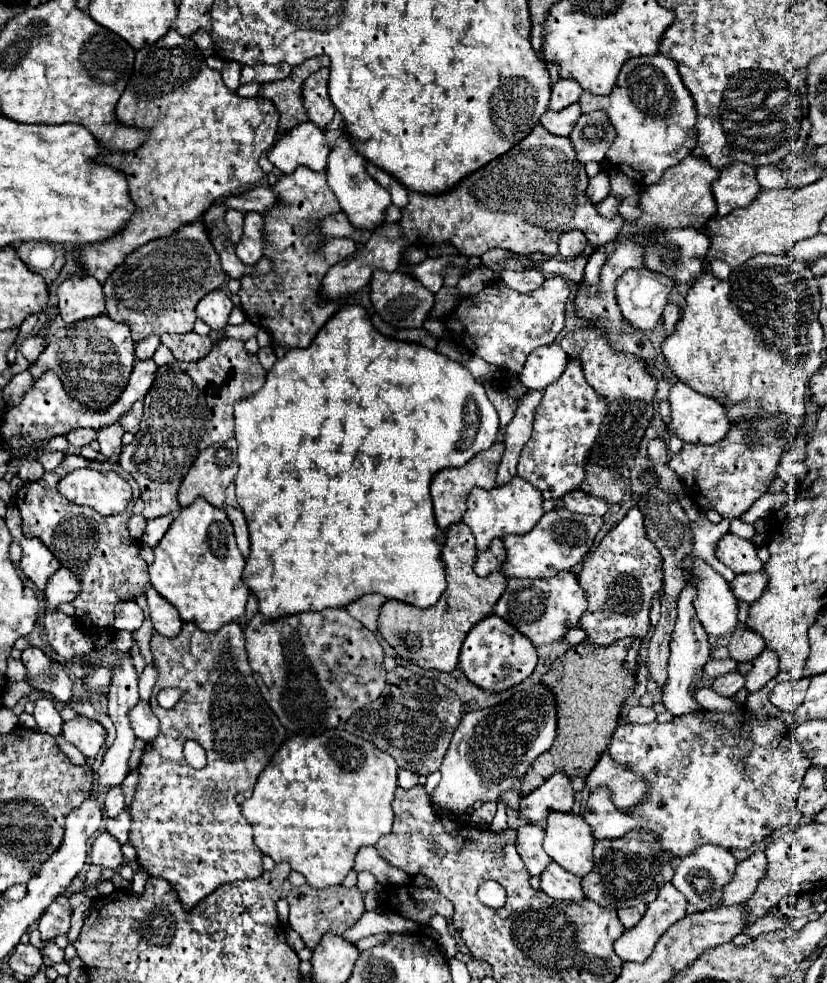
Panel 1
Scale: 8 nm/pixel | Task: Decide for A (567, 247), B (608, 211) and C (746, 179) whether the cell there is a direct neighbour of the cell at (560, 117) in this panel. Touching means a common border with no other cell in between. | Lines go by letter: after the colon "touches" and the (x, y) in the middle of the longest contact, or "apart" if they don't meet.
A: apart
B: apart
C: apart

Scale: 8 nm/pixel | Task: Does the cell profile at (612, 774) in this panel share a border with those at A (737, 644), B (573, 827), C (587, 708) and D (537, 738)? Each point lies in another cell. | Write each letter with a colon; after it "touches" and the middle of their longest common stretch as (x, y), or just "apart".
A: apart
B: apart
C: touches (596, 764)
D: apart

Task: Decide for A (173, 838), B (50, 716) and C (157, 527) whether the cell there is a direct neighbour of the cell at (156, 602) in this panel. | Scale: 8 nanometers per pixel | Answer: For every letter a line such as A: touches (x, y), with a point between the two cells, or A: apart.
A: touches (167, 635)
B: apart
C: apart

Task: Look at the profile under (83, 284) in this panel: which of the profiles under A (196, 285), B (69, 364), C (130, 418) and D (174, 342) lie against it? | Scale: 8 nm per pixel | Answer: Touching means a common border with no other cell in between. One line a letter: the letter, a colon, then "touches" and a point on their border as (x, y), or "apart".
A: touches (104, 298)
B: touches (86, 318)
C: apart
D: apart

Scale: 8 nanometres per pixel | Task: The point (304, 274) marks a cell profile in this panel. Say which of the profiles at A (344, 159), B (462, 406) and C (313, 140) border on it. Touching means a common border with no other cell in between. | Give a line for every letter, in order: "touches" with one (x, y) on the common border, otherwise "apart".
A: touches (332, 191)
B: touches (315, 335)
C: touches (306, 167)

